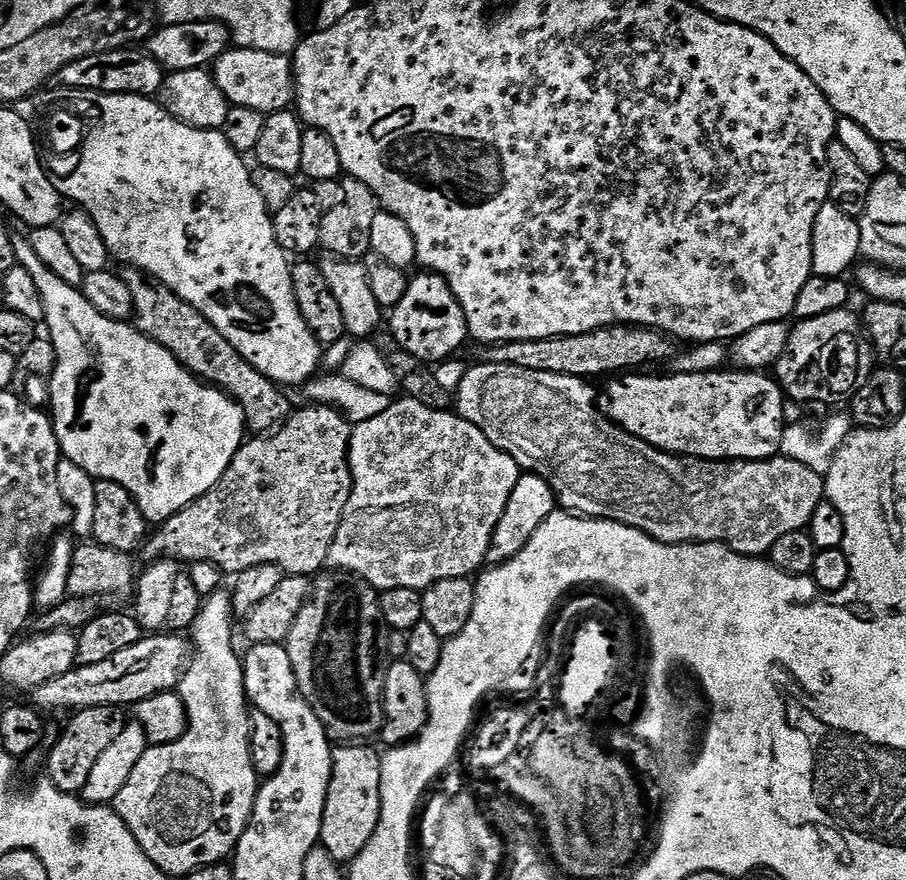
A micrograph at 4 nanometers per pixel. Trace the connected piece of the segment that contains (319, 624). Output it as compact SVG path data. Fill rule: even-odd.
M339 570L329 571L329 576L321 575L312 585L312 595L309 596L294 626L290 630L286 641L286 647L290 654L290 666L294 666L294 678L298 682L301 694L306 698L306 702L314 710L314 714L322 722L322 726L328 732L328 739L332 742L368 742L373 738L379 737L384 728L384 678L382 668L376 665L376 639L380 632L376 627L381 627L380 618L380 592L367 584L361 576L353 576L350 572L341 572Z

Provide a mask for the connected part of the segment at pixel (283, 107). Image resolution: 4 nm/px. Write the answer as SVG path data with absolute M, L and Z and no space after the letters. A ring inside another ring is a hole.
M232 46L218 57L211 73L218 82L218 90L226 94L229 105L234 108L258 110L265 114L287 112L293 107L296 99L294 64L282 52Z

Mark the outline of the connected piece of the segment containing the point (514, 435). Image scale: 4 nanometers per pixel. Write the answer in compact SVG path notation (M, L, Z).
M473 363L465 371L462 378L462 386L455 392L455 411L464 420L469 420L498 450L510 454L514 462L525 473L542 478L550 486L555 494L559 507L563 511L579 514L597 520L613 520L619 524L625 524L631 528L637 528L648 536L654 537L663 544L727 544L738 554L743 556L755 556L757 558L767 557L768 552L782 538L782 534L794 534L807 529L810 518L814 518L814 512L820 504L825 503L826 493L824 491L825 477L816 473L809 466L804 466L798 461L777 454L771 460L699 460L696 456L674 456L671 452L663 452L660 448L650 446L642 442L638 437L632 436L625 428L620 428L612 423L607 415L596 405L596 392L591 388L587 379L578 376L563 376L562 374L550 374L538 370L522 370L518 366L506 366L505 364L482 364Z

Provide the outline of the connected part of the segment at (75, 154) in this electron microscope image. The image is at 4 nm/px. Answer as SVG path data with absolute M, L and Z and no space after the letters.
M57 87L57 92L43 93L42 125L44 124L44 140L42 136L42 159L49 176L55 178L56 189L61 197L73 200L73 205L87 212L89 218L98 226L102 238L106 242L109 253L121 260L121 265L141 268L148 276L158 278L178 298L182 298L194 310L201 312L208 321L242 354L250 366L257 368L262 375L270 378L278 386L297 384L303 386L313 379L322 368L322 345L314 338L310 326L306 326L306 318L298 310L298 302L294 298L292 285L292 264L289 253L283 252L274 238L272 225L273 213L269 212L262 194L258 194L258 186L254 179L253 169L244 165L245 157L230 146L223 131L207 132L186 126L178 122L155 99L147 96L107 96L101 92L83 92L77 88Z

